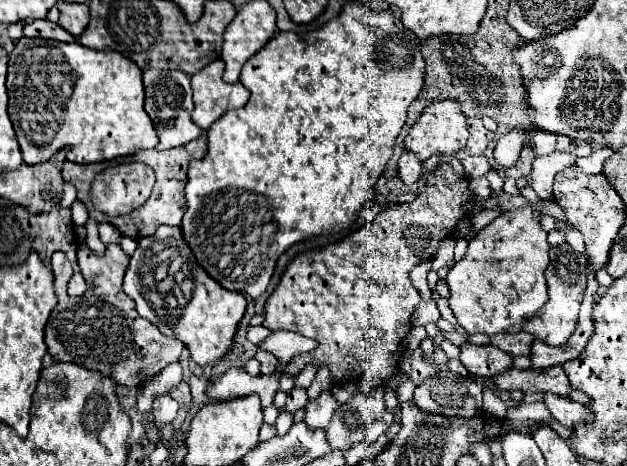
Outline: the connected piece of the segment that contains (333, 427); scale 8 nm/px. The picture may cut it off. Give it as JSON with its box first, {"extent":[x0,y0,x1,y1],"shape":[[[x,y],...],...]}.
{"extent":[327,403,367,449],"shape":[[[343,403],[337,407],[337,411],[333,415],[333,421],[327,429],[327,439],[333,445],[333,449],[347,449],[347,447],[363,441],[365,429],[367,429],[367,425],[359,421],[357,407]]]}

